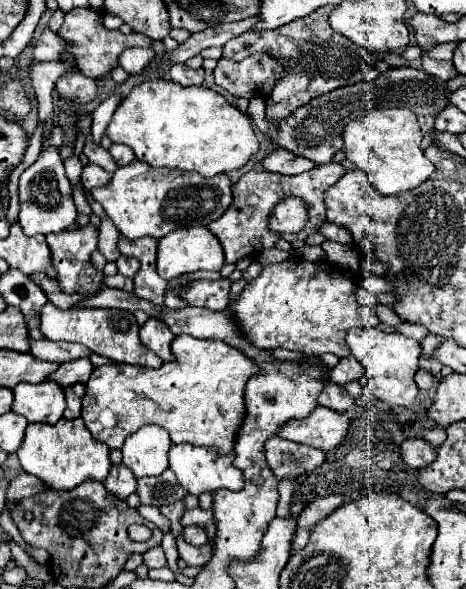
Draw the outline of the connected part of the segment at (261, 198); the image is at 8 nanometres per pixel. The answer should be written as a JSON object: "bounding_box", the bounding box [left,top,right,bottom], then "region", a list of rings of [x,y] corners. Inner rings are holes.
{"bounding_box":[208,161,346,263],"region":[[[332,161],[326,165],[318,165],[310,171],[304,171],[300,175],[280,175],[280,173],[268,173],[268,171],[250,171],[246,175],[242,175],[238,179],[238,183],[232,185],[232,205],[226,209],[226,213],[212,221],[208,225],[208,229],[218,237],[218,241],[222,243],[224,255],[226,255],[226,263],[236,263],[242,257],[250,257],[250,255],[258,255],[262,249],[270,249],[276,247],[276,243],[282,239],[282,235],[276,235],[272,231],[268,231],[266,227],[266,219],[270,209],[286,195],[298,195],[302,197],[310,211],[308,213],[308,225],[304,231],[318,231],[316,227],[326,223],[326,207],[324,207],[324,193],[326,187],[332,187],[342,175],[346,173],[346,169]]]}

